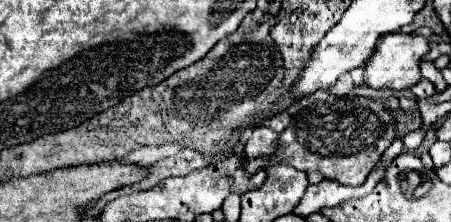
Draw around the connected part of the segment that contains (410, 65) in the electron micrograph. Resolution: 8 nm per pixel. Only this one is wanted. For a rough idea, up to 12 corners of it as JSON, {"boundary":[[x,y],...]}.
{"boundary":[[386,34],[364,66],[372,88],[406,90],[430,44]]}

